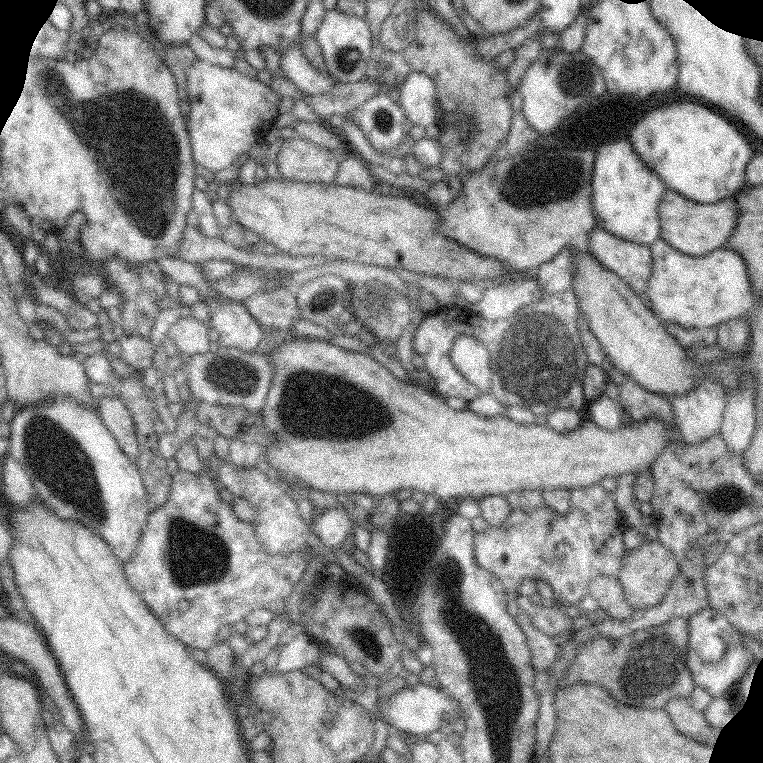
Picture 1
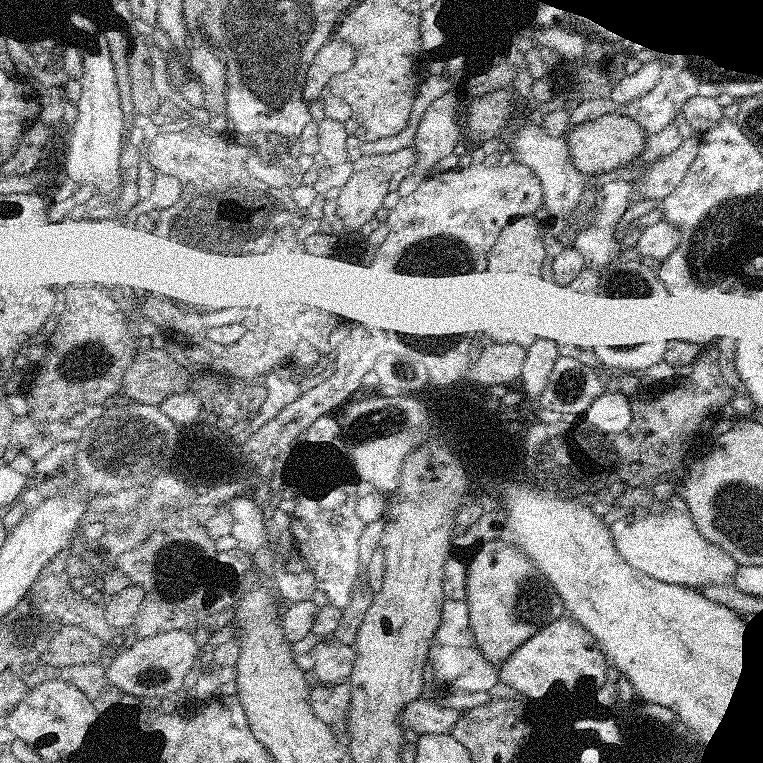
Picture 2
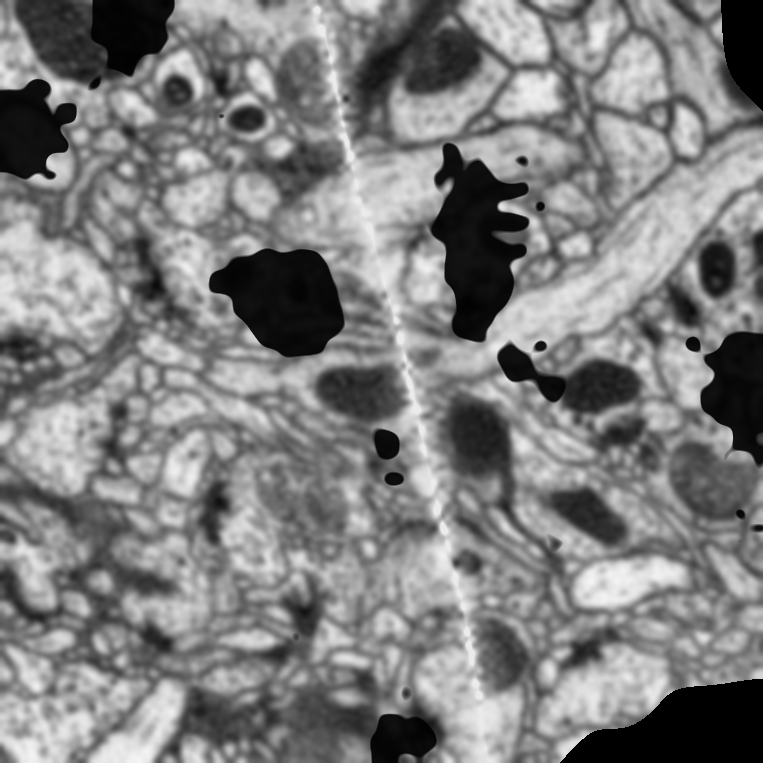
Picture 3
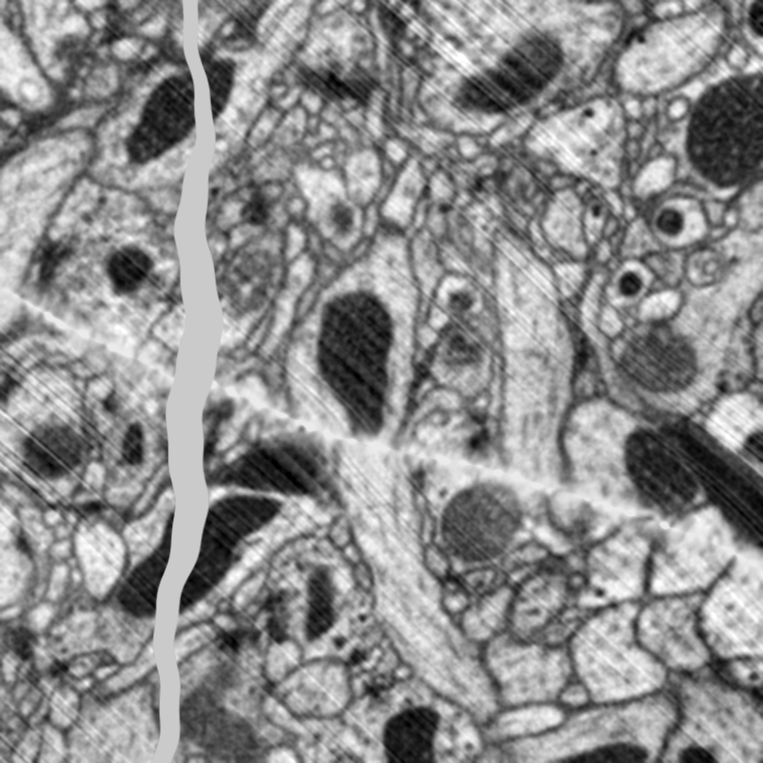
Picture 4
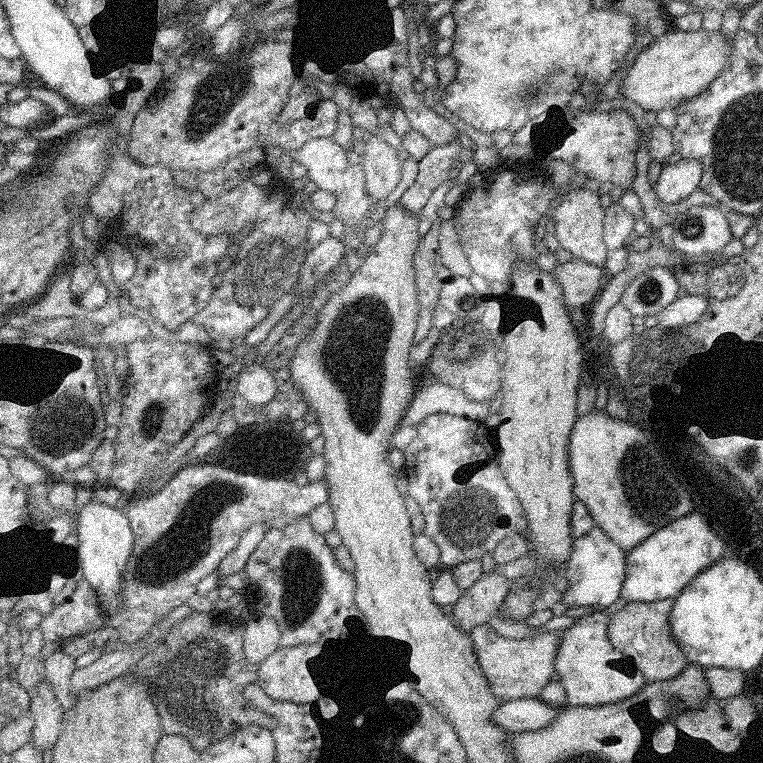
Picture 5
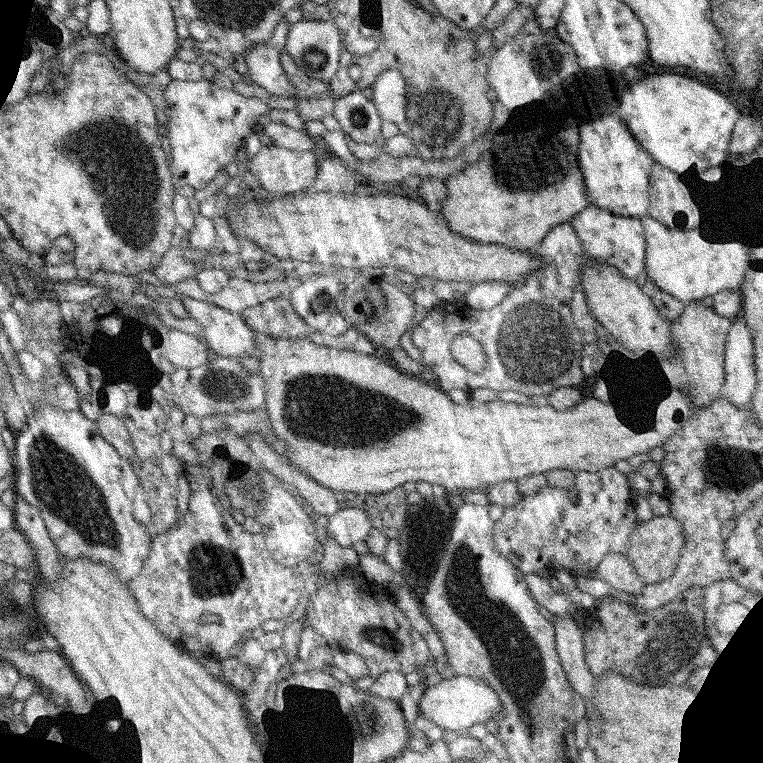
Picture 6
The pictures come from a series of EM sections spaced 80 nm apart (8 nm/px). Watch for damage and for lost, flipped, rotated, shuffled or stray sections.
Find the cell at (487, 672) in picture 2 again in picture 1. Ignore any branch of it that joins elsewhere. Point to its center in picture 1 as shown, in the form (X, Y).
(632, 262)

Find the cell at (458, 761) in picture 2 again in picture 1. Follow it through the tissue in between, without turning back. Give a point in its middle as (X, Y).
(690, 292)

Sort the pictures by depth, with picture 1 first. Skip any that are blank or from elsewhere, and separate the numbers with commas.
1, 6, 4, 5, 3, 2

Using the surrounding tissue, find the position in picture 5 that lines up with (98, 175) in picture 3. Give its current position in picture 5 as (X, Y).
(623, 130)

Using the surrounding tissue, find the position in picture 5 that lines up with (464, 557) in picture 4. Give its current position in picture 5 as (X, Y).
(451, 552)

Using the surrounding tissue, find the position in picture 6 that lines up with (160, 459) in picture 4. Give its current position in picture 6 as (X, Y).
(395, 609)

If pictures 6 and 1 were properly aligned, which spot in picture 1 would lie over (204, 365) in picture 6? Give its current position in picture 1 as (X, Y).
(206, 350)

